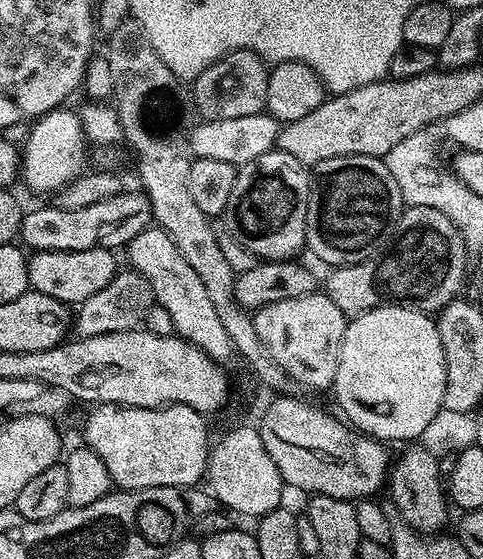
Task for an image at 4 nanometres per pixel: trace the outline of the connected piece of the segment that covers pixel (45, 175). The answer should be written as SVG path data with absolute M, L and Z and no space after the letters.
M67 108L50 110L32 125L31 134L20 150L20 178L30 190L38 194L57 195L59 190L75 182L86 166L88 139L82 131L82 119Z

